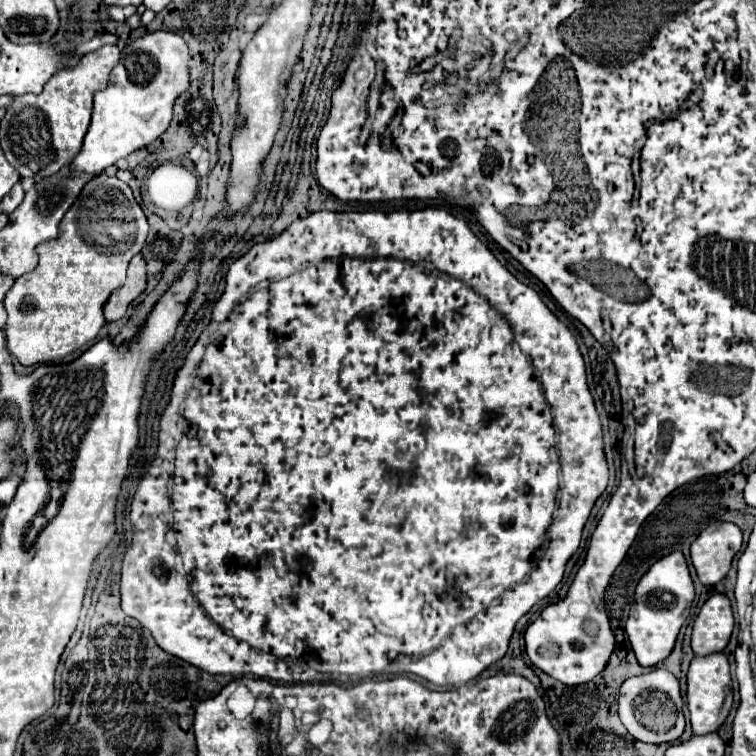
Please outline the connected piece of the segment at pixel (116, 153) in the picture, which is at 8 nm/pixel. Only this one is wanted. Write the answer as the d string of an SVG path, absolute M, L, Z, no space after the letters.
M155 31L155 33L147 33L147 35L137 37L131 43L127 43L125 49L121 51L119 63L111 71L109 85L103 91L95 93L93 119L91 119L89 131L85 135L81 153L73 159L73 169L77 167L83 173L97 173L99 175L109 165L117 163L119 159L131 155L133 151L137 151L141 147L147 147L157 137L161 137L165 133L165 129L169 127L171 119L173 119L173 105L175 105L175 101L191 85L189 61L191 61L189 47L187 47L185 39L179 33Z

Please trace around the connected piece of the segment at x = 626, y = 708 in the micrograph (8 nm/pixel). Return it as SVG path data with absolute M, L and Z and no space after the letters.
M653 669L651 673L627 679L619 689L619 717L629 735L643 743L673 743L685 731L683 701L679 693L679 681L667 669Z

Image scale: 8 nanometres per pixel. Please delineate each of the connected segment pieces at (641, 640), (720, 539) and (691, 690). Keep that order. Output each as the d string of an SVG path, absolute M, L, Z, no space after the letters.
M673 551L663 559L659 559L655 565L651 565L651 569L643 575L643 579L635 589L635 605L631 607L625 625L629 643L637 655L639 665L655 667L657 663L661 663L671 655L693 599L695 599L695 589L687 561L681 551Z
M711 523L691 545L691 563L703 585L719 583L741 549L741 531L733 523Z
M715 653L713 657L695 657L687 673L687 707L693 735L707 735L719 731L731 711L731 705L733 687L727 657L723 653Z

